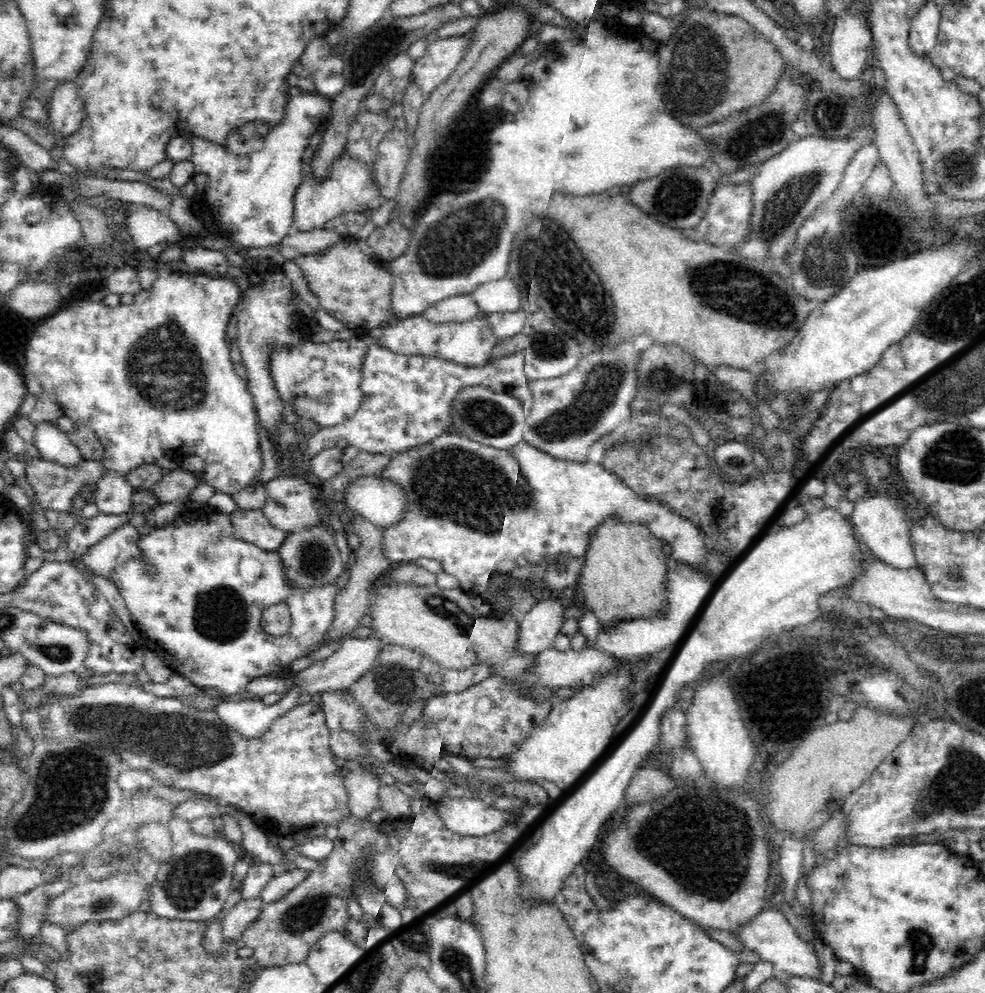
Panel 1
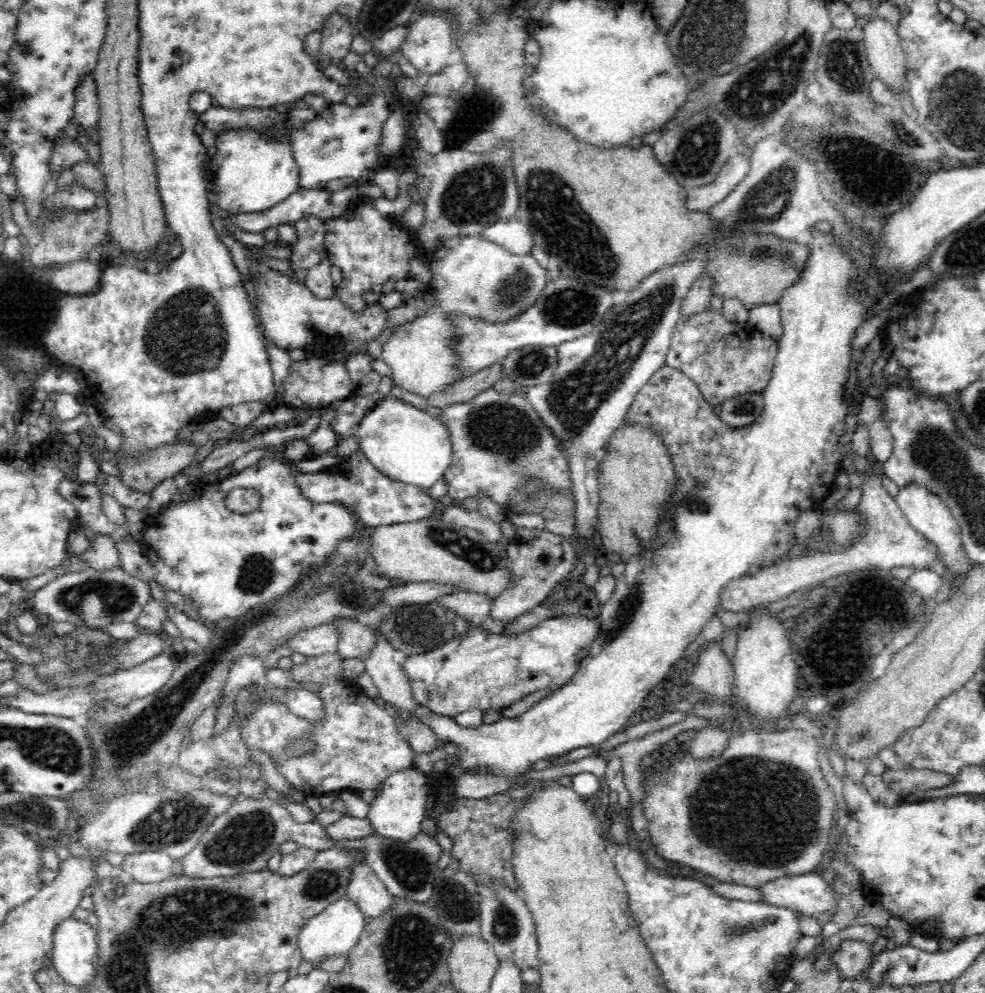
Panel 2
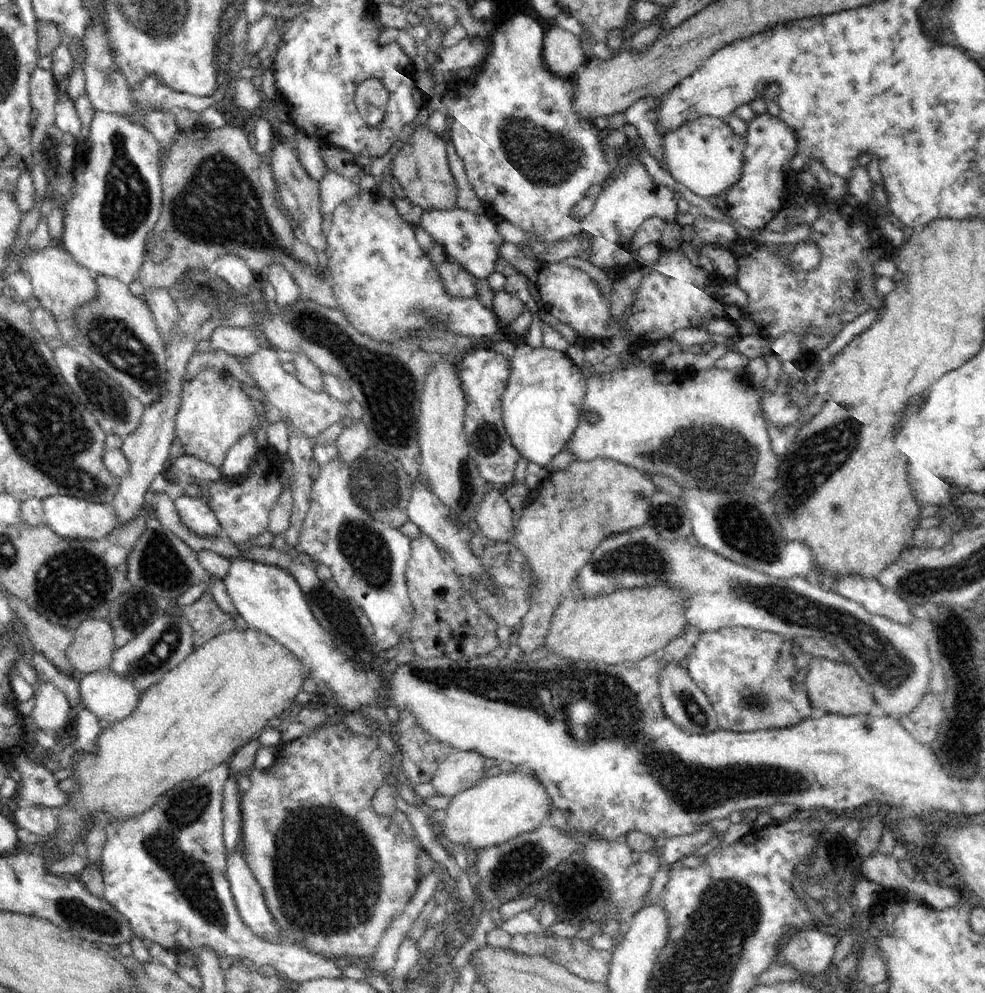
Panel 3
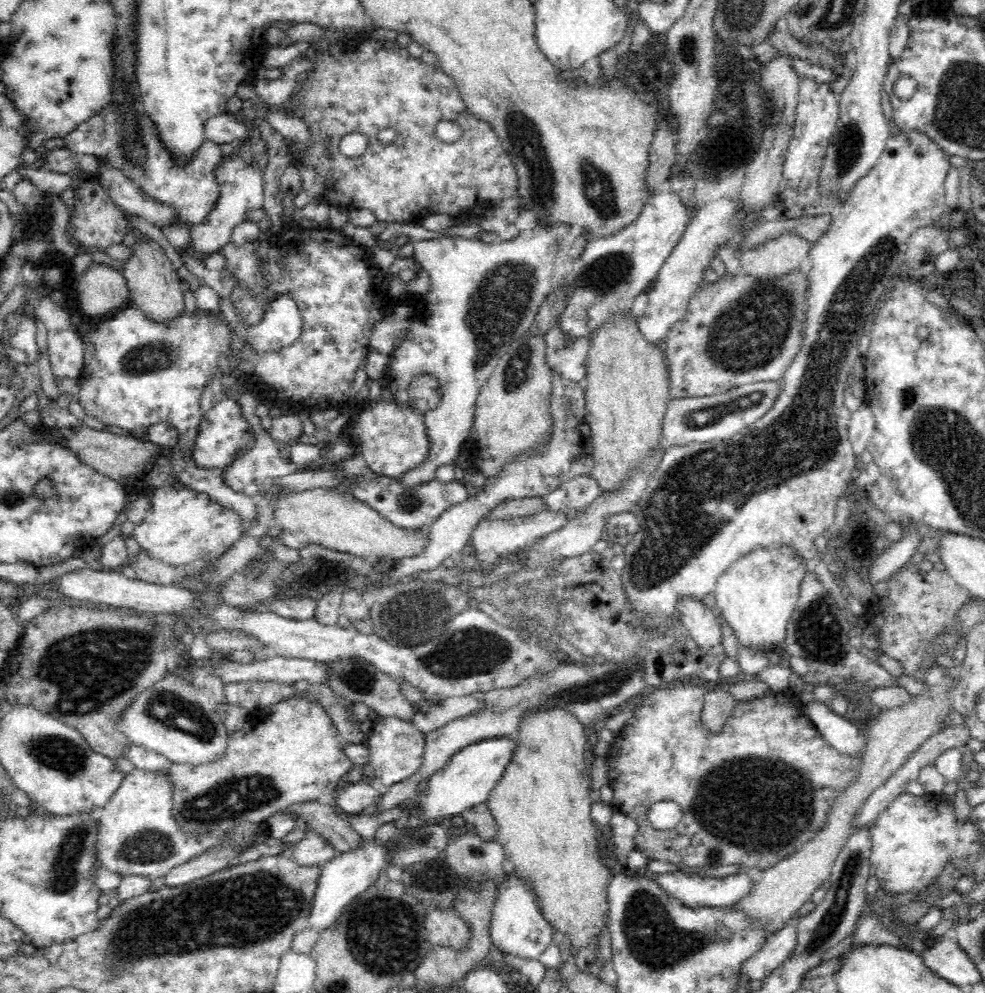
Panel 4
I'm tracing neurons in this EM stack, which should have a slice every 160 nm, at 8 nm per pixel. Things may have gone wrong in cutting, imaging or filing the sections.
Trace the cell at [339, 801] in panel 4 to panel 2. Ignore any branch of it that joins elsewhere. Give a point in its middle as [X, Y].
[397, 813]

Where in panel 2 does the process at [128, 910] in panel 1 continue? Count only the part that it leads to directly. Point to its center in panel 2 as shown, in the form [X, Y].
[149, 867]

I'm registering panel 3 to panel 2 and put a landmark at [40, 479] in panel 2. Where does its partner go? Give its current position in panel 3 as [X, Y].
[376, 85]

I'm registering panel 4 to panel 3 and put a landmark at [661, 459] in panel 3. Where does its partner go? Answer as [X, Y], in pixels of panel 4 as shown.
[491, 346]

